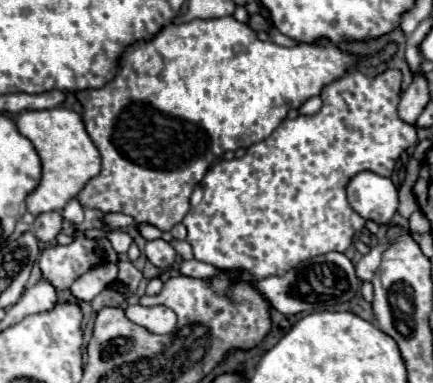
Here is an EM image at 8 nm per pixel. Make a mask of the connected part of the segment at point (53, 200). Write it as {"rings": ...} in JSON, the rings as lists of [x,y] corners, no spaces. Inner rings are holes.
{"rings":[[[66,107],[46,111],[24,111],[16,119],[18,131],[28,137],[42,159],[42,181],[34,193],[28,195],[28,211],[32,215],[62,211],[70,199],[74,199],[82,187],[100,173],[100,153],[88,137],[82,117]]]}

